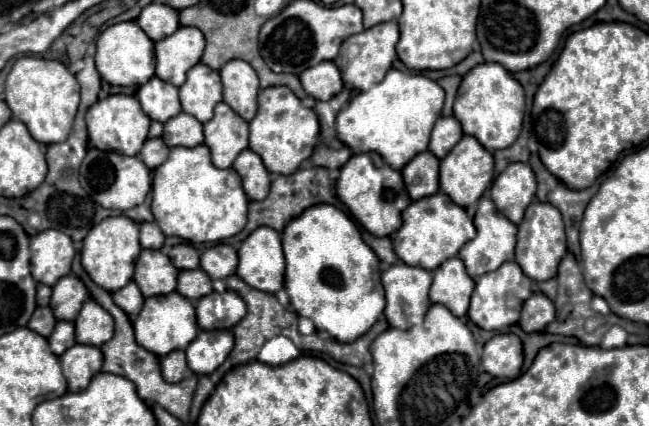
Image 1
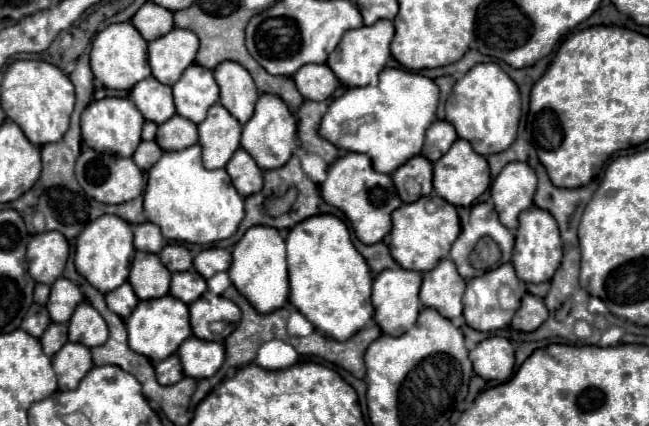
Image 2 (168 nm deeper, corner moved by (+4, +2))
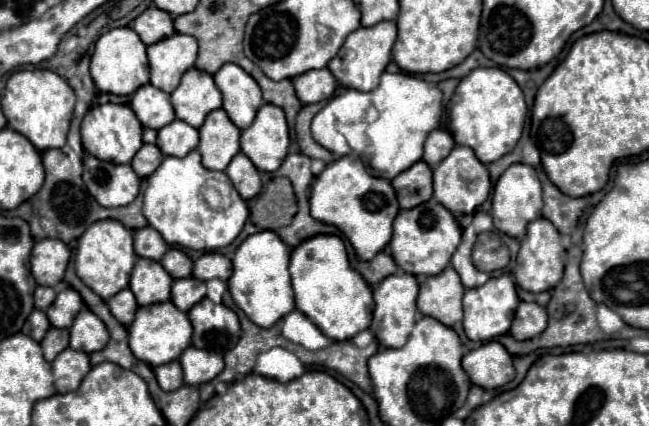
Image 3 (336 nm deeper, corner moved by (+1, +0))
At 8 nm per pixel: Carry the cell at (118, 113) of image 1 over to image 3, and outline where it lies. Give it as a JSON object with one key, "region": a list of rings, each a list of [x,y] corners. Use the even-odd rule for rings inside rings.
{"region":[[[98,104],[90,108],[82,120],[80,134],[84,150],[96,158],[106,158],[108,162],[132,162],[142,146],[142,124],[126,104]]]}

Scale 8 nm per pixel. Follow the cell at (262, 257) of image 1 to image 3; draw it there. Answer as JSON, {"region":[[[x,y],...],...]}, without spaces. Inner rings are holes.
{"region":[[[262,230],[248,236],[234,254],[234,272],[228,280],[228,288],[234,302],[246,312],[248,318],[254,318],[258,326],[274,326],[280,318],[294,310],[294,292],[288,274],[288,258],[288,246],[272,230]]]}

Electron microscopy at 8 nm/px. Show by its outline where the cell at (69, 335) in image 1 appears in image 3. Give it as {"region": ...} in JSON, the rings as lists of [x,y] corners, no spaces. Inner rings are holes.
{"region":[[[50,328],[46,332],[46,338],[40,342],[42,350],[44,350],[44,358],[48,362],[52,362],[62,350],[68,348],[68,330],[66,328]]]}

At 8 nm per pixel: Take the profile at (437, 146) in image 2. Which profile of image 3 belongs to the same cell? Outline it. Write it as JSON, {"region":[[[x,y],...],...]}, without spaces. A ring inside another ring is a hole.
{"region":[[[434,130],[428,134],[426,138],[426,146],[424,146],[424,162],[428,166],[436,166],[438,162],[442,162],[442,158],[446,158],[446,154],[450,154],[450,150],[454,148],[454,138],[450,136],[448,130]]]}

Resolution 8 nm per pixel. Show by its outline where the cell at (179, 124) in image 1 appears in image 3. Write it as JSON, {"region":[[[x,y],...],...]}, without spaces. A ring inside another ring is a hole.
{"region":[[[174,120],[168,126],[158,130],[158,142],[156,146],[166,156],[186,156],[190,150],[194,150],[200,142],[200,134],[196,128],[182,120]]]}

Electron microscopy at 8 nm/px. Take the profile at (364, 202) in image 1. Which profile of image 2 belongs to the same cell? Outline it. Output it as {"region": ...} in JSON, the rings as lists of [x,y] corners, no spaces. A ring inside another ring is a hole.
{"region":[[[347,152],[345,156],[337,158],[329,166],[327,178],[319,184],[319,190],[327,204],[339,208],[347,216],[355,236],[363,244],[381,242],[385,234],[391,230],[391,212],[403,204],[397,196],[391,176],[375,172],[371,166],[371,158],[367,154],[357,152]]]}

